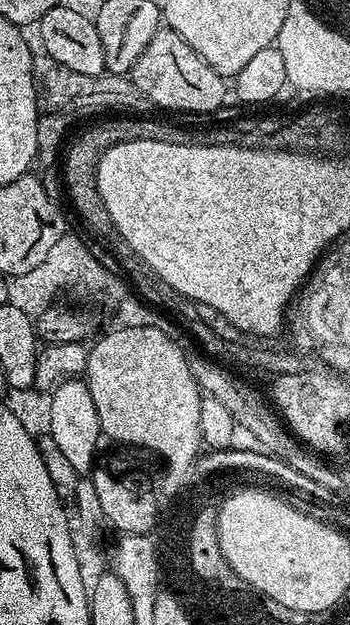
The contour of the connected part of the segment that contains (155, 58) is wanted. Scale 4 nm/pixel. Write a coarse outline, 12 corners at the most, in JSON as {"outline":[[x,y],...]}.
{"outline":[[162,29],[131,80],[150,104],[212,113],[227,83]]}

